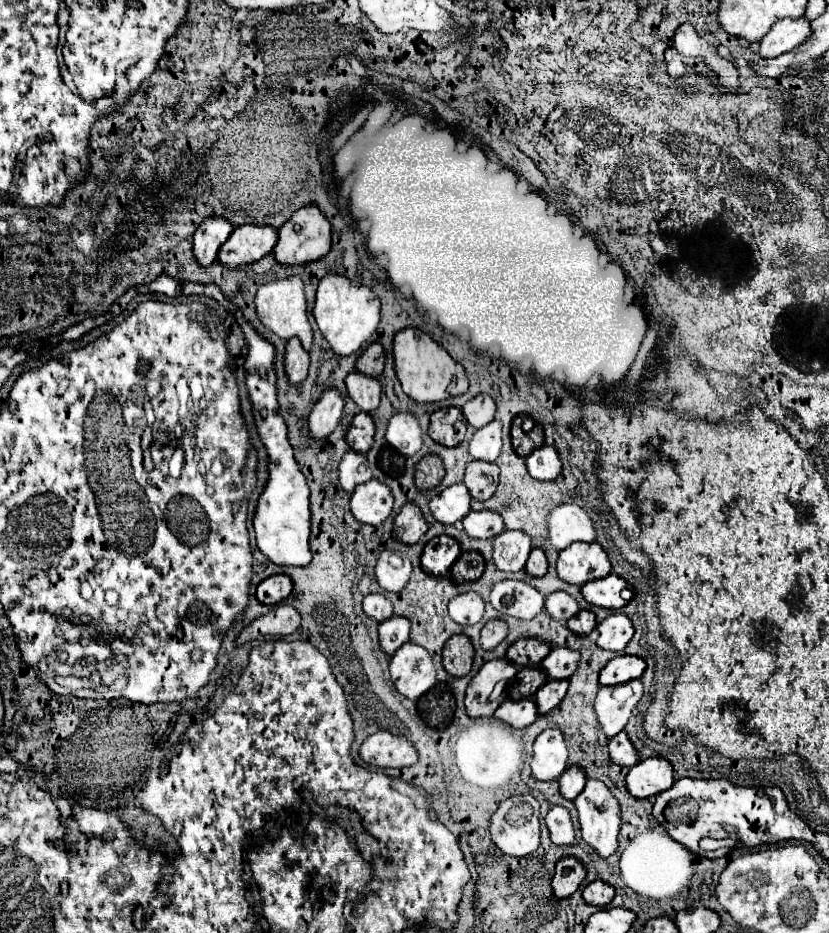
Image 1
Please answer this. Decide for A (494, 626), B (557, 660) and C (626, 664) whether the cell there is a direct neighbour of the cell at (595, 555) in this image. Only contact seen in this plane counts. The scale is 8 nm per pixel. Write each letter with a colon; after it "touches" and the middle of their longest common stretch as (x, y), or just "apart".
A: apart
B: apart
C: apart

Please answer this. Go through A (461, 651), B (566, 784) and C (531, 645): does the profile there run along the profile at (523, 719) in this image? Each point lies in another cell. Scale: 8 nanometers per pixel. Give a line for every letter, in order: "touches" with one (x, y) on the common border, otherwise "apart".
A: apart
B: apart
C: apart

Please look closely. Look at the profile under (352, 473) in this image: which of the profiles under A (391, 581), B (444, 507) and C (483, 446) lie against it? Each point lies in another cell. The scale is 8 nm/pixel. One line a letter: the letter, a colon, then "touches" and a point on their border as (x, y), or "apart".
A: apart
B: apart
C: apart

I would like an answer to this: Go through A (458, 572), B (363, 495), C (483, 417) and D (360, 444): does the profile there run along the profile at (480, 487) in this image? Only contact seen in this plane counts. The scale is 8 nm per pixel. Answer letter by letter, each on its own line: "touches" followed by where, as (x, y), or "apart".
A: apart
B: apart
C: apart
D: apart

